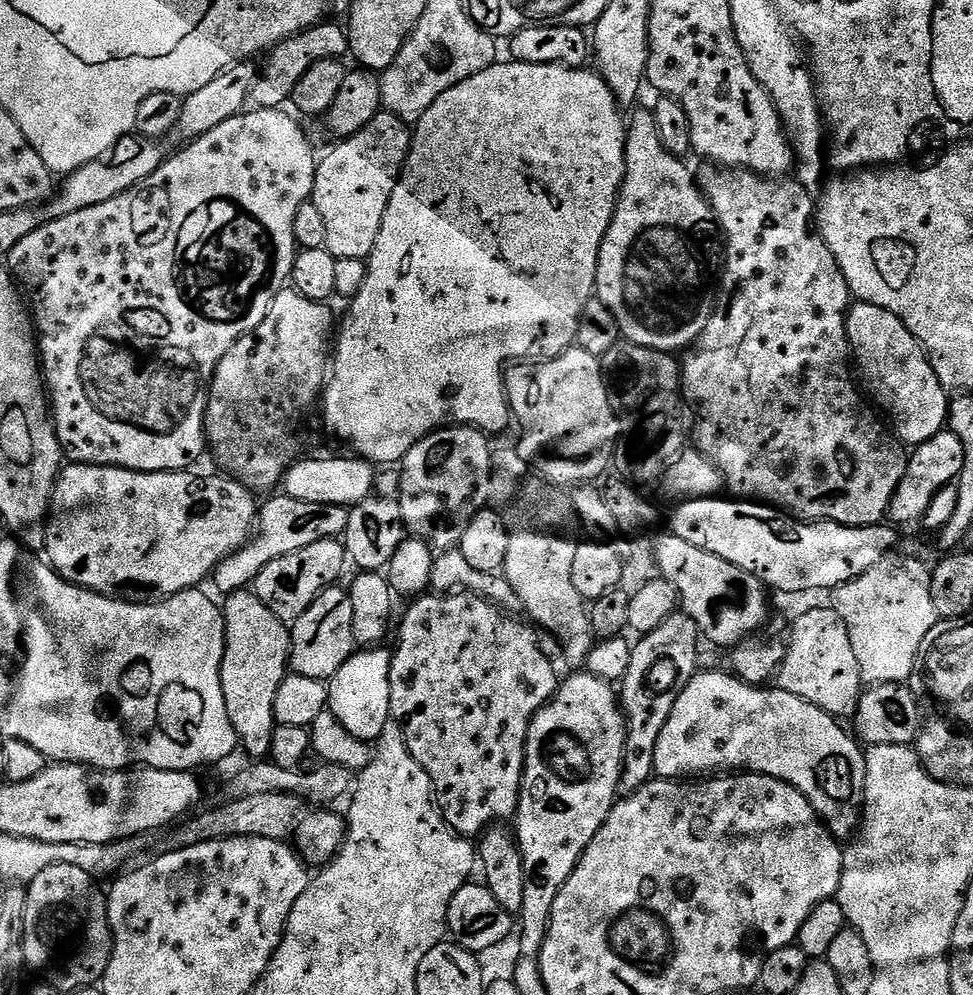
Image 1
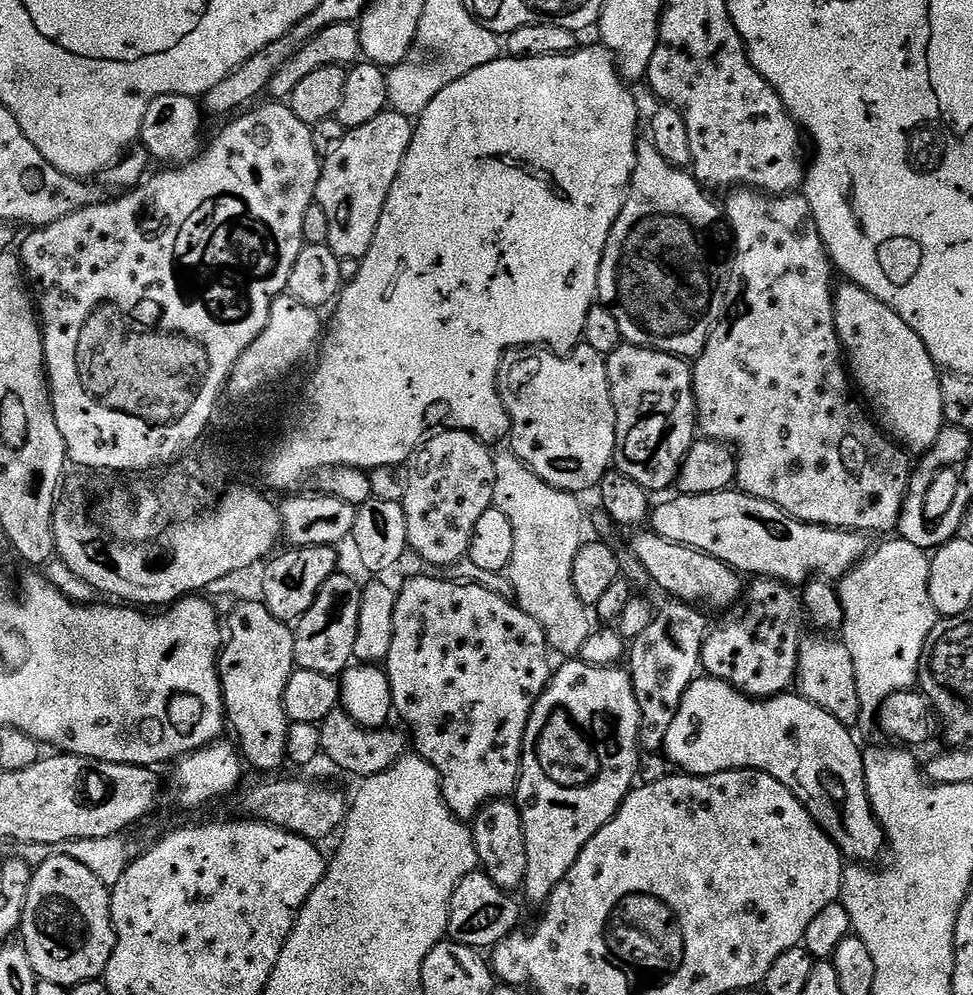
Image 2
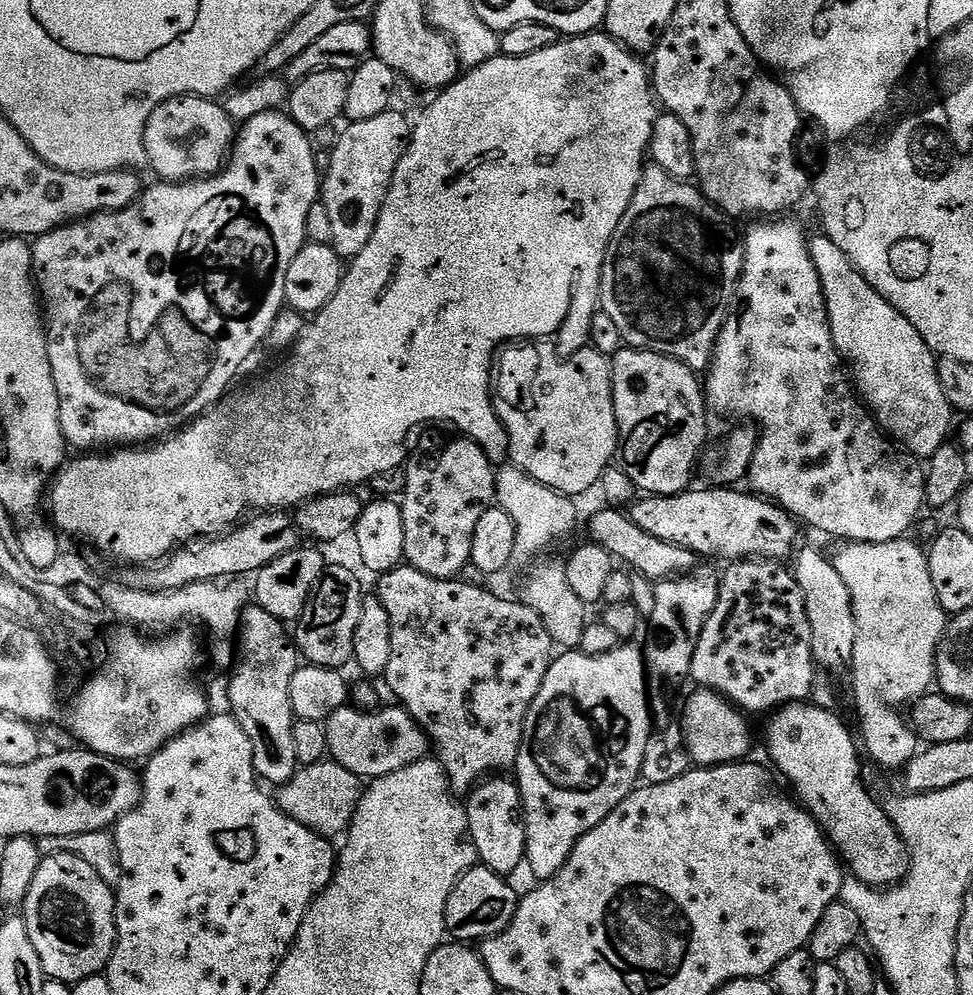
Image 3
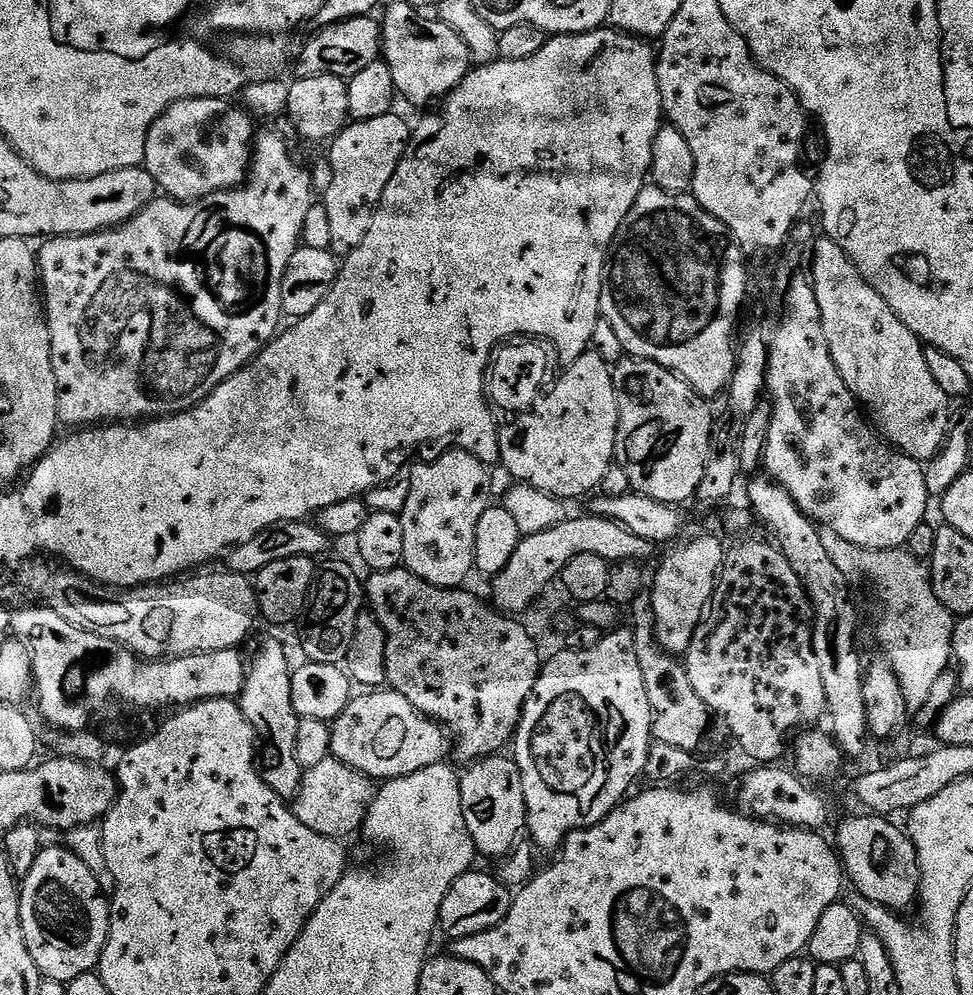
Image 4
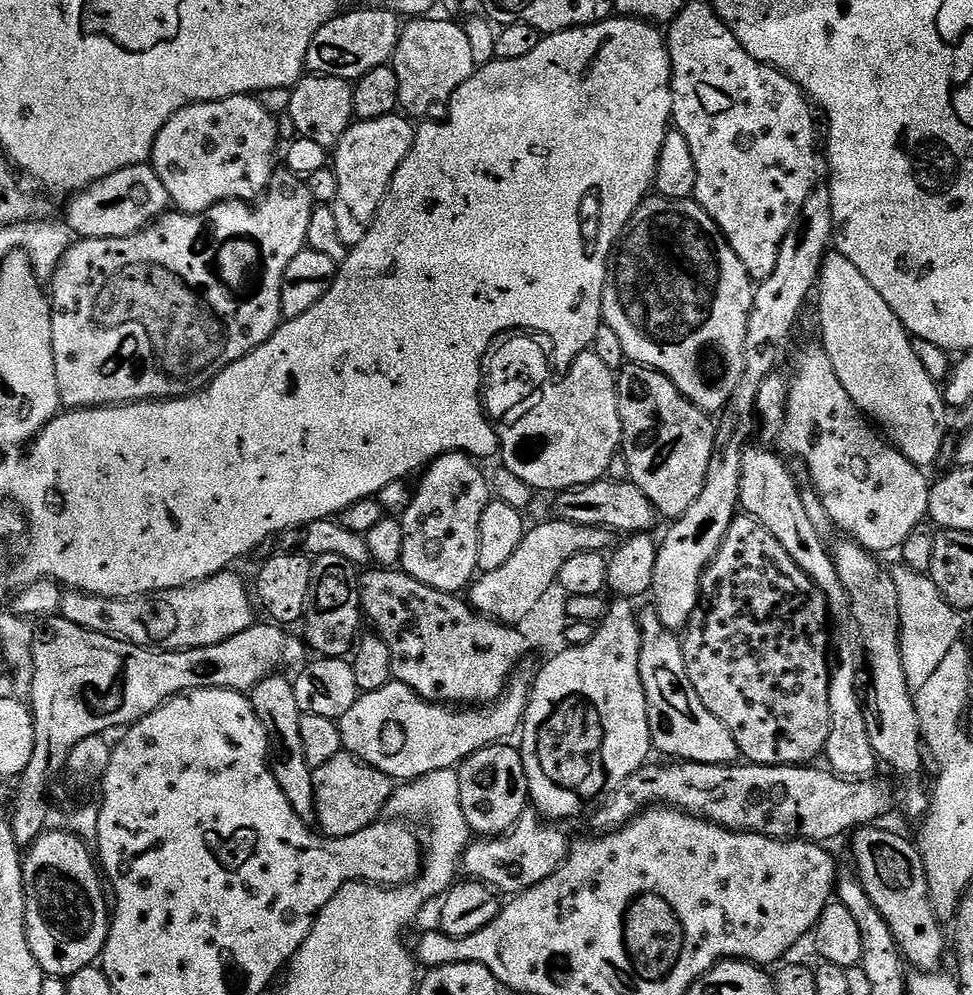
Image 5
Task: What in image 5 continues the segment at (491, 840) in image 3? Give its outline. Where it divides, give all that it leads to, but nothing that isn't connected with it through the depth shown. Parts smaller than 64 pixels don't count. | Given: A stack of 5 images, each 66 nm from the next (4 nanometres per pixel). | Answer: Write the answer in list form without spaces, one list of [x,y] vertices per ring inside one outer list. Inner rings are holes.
[[[502,743],[484,747],[468,756],[459,765],[457,772],[462,812],[475,835],[495,838],[515,828],[522,814],[528,810],[530,802],[525,764],[515,745]]]

